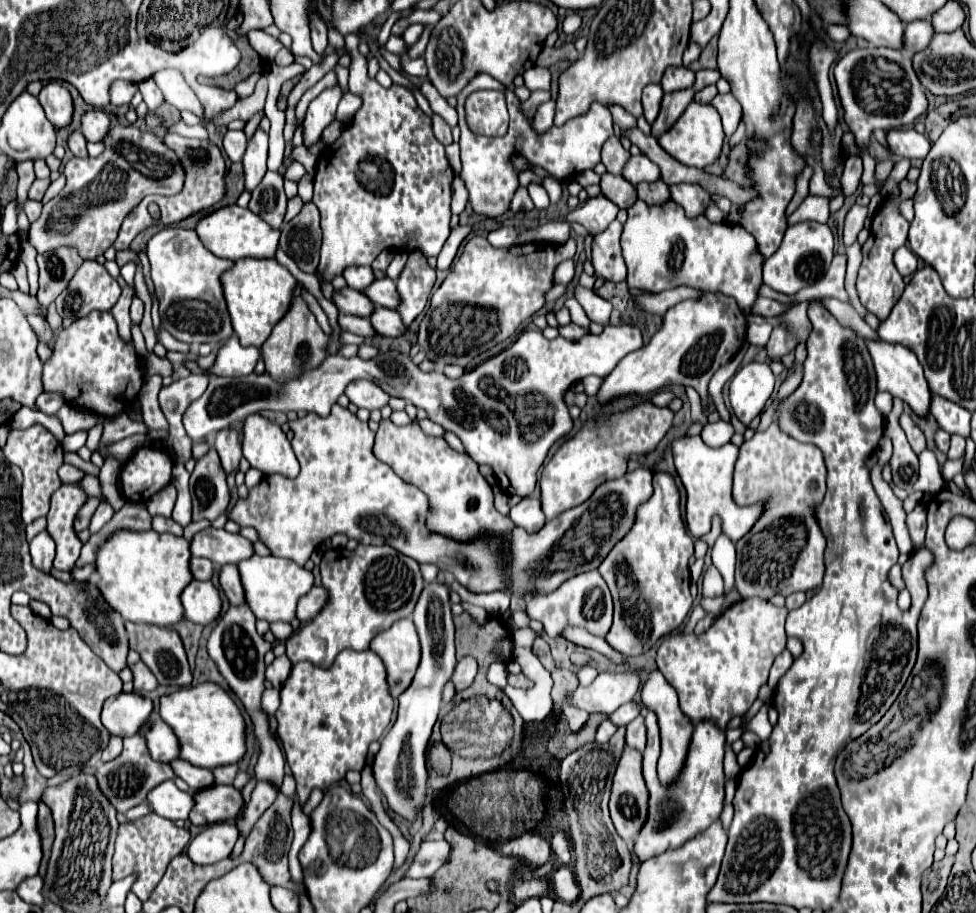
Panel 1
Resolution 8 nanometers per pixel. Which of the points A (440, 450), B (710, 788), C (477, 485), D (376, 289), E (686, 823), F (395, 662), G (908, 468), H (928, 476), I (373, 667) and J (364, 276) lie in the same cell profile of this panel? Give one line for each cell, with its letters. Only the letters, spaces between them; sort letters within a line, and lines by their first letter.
A C
B E
D
F
G
H
I
J

